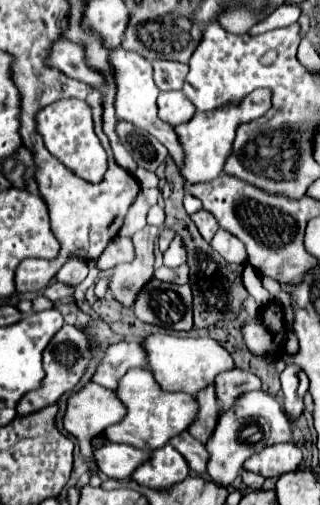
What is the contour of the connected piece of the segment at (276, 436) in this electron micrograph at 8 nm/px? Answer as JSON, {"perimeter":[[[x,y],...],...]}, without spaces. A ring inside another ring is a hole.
{"perimeter":[[[261,390],[247,392],[243,394],[243,398],[239,398],[235,408],[221,412],[219,416],[219,426],[215,428],[215,434],[207,442],[207,452],[211,454],[207,474],[211,476],[213,482],[221,486],[231,486],[231,482],[237,478],[247,458],[251,458],[253,454],[261,452],[271,444],[291,442],[291,440],[293,440],[293,428],[281,404],[267,392]]]}

